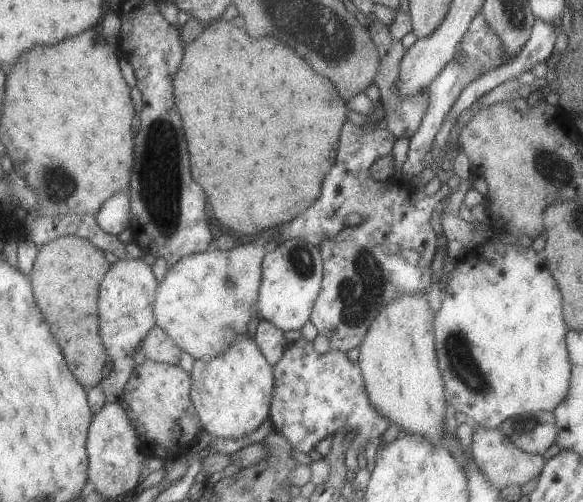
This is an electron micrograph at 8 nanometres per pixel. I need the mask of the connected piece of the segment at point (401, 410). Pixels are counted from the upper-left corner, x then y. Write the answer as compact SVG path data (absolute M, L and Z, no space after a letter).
M404 293L379 306L359 347L357 364L372 409L388 419L389 425L398 425L400 433L416 433L434 445L441 445L446 405L434 349L433 314L426 294Z

